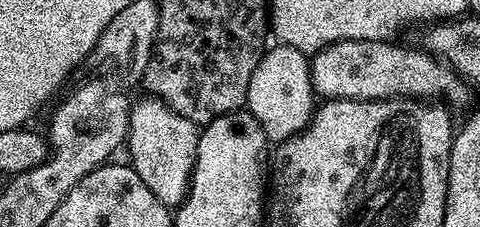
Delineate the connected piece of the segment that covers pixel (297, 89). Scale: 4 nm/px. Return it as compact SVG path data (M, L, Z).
M276 43L274 47L268 47L264 51L263 56L257 62L257 70L253 70L253 78L249 78L246 111L250 112L253 118L257 118L257 122L263 128L263 133L267 135L268 141L286 142L292 136L300 135L303 129L310 124L317 107L317 97L311 81L311 62L308 53L293 50L280 43Z

